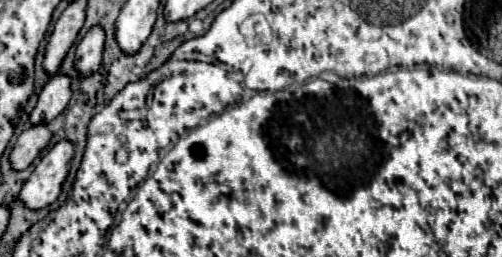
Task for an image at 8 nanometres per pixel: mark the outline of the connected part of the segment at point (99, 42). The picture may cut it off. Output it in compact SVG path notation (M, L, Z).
M93 26L77 46L75 66L81 74L91 74L101 66L105 48L105 30L101 26Z

